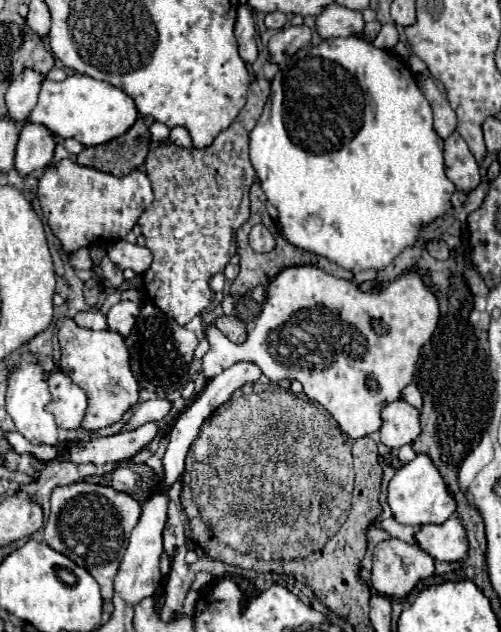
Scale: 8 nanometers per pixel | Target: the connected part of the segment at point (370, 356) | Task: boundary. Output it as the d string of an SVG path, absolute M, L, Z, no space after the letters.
M296 265L280 271L266 289L266 301L248 339L240 345L226 339L214 325L202 323L210 343L202 371L214 379L238 361L254 361L270 381L300 381L308 399L318 401L338 421L340 429L352 437L366 437L380 429L380 411L386 403L400 399L400 391L412 381L422 345L432 337L438 323L438 301L416 271L406 271L380 291L360 291L346 279L328 275L312 265Z

